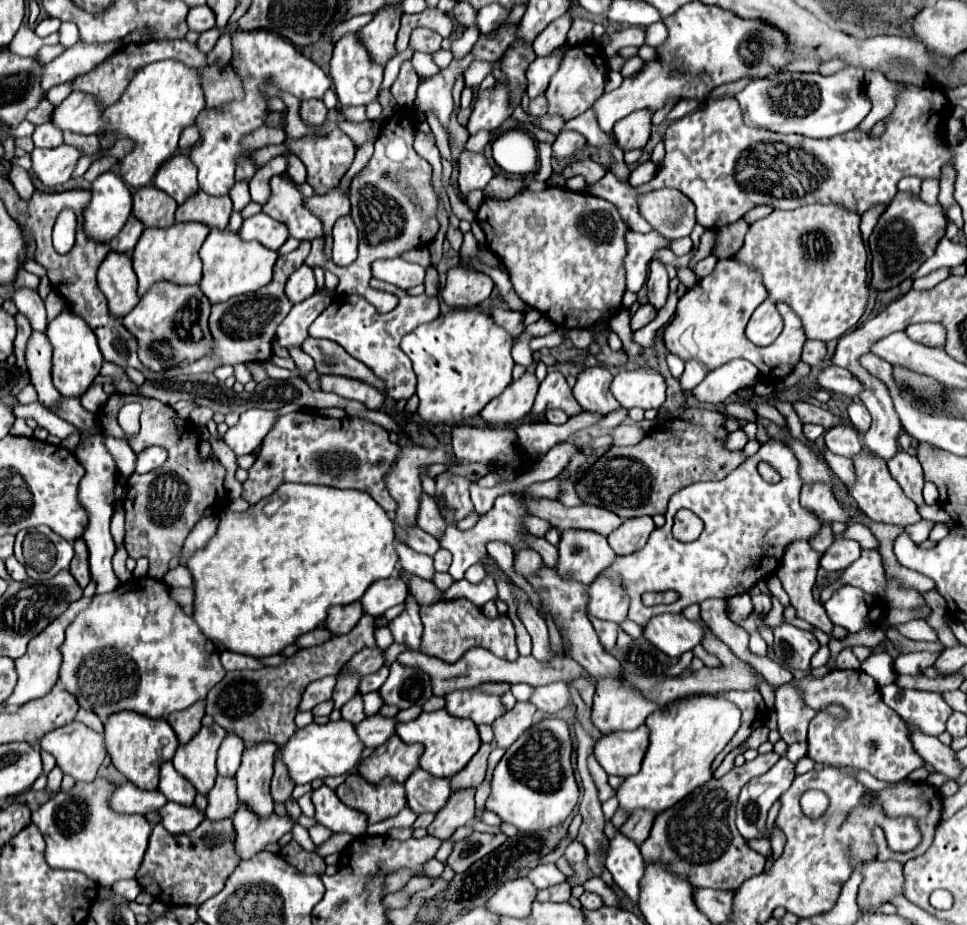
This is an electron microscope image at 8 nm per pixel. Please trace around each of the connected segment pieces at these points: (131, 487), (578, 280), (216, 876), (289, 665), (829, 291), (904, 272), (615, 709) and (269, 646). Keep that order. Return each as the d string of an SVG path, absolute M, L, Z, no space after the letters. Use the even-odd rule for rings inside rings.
M112 394L102 410L98 412L98 422L104 432L128 440L130 448L136 452L142 450L142 446L158 444L168 450L168 460L160 468L148 474L132 474L128 480L128 492L124 500L126 510L126 550L132 558L148 558L150 570L148 576L154 580L162 580L162 576L168 570L168 562L182 550L182 544L194 524L206 514L206 508L210 512L220 512L226 508L228 494L222 486L224 482L224 466L218 462L198 462L198 432L192 426L192 422L180 418L170 406L150 400L150 398L138 398L136 394ZM128 402L140 402L142 414L140 414L140 432L134 436L126 436L126 432L120 428L116 416L118 410Z
M524 188L510 200L486 198L476 220L486 234L490 250L504 262L516 294L532 308L546 314L558 328L596 326L608 322L622 308L622 294L626 290L626 222L618 214L616 206L596 198L592 194L580 194L560 188L546 188L532 192ZM580 310L588 312L586 322L580 318Z
M202 820L202 824L188 834L166 834L162 826L156 824L136 880L144 892L166 906L200 906L224 888L226 878L238 862L240 858L234 854L232 820Z
M364 614L352 632L334 636L330 642L316 648L302 648L276 668L266 666L260 670L228 672L224 680L208 692L206 714L210 714L214 722L226 732L238 734L244 740L246 748L252 748L262 742L274 742L282 746L296 730L294 716L306 686L324 676L336 676L358 650L362 650L364 646L372 648L372 638L364 636L364 632L370 632L364 628L368 628L368 624L372 622L376 620L370 614Z
M808 204L796 210L772 210L762 220L750 224L744 246L734 256L736 262L748 264L762 274L762 282L772 300L788 304L802 320L810 340L836 340L844 336L862 318L870 290L866 284L866 248L860 238L860 216L838 204Z
M898 192L890 206L880 216L872 236L868 238L870 254L872 254L872 288L890 290L906 280L912 272L916 272L922 262L926 262L936 244L944 238L948 226L948 214L940 204L926 204L918 194Z
M542 566L536 576L530 576L528 582L536 588L536 592L542 598L542 614L548 610L554 618L554 622L562 628L566 626L566 634L570 634L570 646L572 646L572 658L592 676L596 678L596 694L594 694L594 706L592 706L592 722L602 732L631 731L646 724L646 718L654 712L666 712L666 704L658 704L648 700L638 688L634 688L620 672L620 662L608 654L600 642L598 636L586 618L586 586L578 586L578 582L562 582L558 574L554 574L552 568Z
M282 484L270 498L264 498L256 504L252 504L246 512L234 512L226 510L220 514L220 526L218 534L200 550L196 550L188 562L186 568L192 574L194 580L194 620L200 626L202 634L212 640L214 644L220 644L224 650L238 652L238 654L248 654L254 658L264 658L264 656L274 656L282 654L282 650L290 644L294 644L302 634L318 628L320 622L326 620L328 608L330 606L346 606L356 600L360 600L366 592L366 588L380 580L380 578L390 578L394 574L398 556L394 554L394 528L390 516L368 496L358 490L340 490L330 486L316 486L316 484Z

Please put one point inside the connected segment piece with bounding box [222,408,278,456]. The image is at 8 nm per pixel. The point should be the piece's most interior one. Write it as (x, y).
(243, 438)

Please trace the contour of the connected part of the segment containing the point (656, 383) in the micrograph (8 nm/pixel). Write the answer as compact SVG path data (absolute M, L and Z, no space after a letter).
M648 368L638 370L620 370L612 384L610 392L620 402L622 408L662 408L666 400L666 382L664 378Z

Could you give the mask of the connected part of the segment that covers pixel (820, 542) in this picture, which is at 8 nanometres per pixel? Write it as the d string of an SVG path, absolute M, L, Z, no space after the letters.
M828 522L823 523L819 533L809 541L812 548L820 553L824 553L833 542L834 535Z

